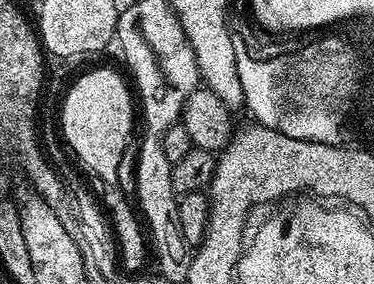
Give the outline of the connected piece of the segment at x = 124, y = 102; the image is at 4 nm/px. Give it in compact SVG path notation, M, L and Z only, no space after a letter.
M98 67L82 75L70 87L62 103L62 135L74 155L102 183L114 183L118 179L118 166L130 139L130 126L136 119L136 107L130 104L132 91L114 71Z

